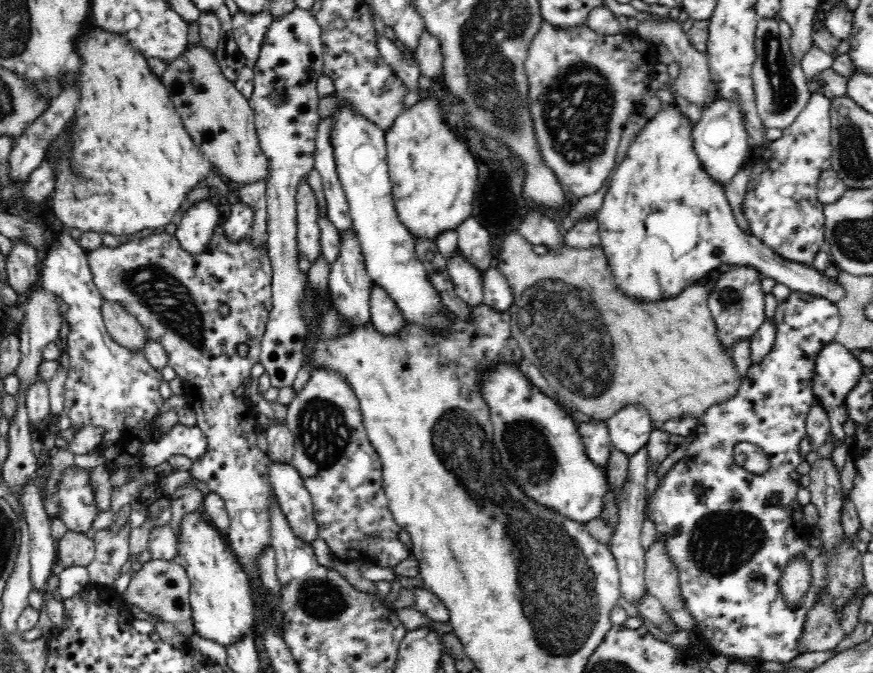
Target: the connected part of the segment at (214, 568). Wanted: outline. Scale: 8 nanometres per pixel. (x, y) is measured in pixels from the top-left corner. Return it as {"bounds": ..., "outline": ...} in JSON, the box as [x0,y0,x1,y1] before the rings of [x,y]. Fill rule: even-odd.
{"bounds":[174,509,254,647],"outline":[[[199,509],[182,516],[176,534],[178,552],[174,559],[186,569],[191,580],[189,599],[195,633],[200,638],[213,640],[226,647],[242,634],[251,633],[254,622],[254,591],[227,534],[222,536],[220,529],[203,516]]]}

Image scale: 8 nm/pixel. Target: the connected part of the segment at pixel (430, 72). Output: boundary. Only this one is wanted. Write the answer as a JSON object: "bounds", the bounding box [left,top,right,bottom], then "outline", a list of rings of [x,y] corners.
{"bounds":[414,28,443,79],"outline":[[[427,28],[422,30],[418,46],[414,50],[414,60],[422,75],[430,79],[441,75],[443,69],[442,47],[439,40]]]}

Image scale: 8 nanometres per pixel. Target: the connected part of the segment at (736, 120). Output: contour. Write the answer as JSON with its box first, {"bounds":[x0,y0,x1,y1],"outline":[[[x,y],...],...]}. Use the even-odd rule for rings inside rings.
{"bounds":[692,98,753,185],"outline":[[[720,98],[704,109],[702,117],[693,127],[692,137],[698,156],[712,178],[726,185],[741,168],[746,168],[753,150],[748,135],[741,104],[735,98]]]}

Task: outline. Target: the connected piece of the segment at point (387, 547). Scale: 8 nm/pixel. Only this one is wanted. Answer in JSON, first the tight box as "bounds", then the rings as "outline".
{"bounds":[285,369,412,568],"outline":[[[316,369],[315,371],[312,371],[307,384],[300,390],[300,392],[298,392],[297,396],[293,398],[293,401],[287,405],[285,422],[287,423],[288,428],[293,432],[294,452],[291,463],[297,467],[298,472],[301,472],[302,479],[304,479],[304,485],[306,485],[306,489],[309,490],[313,502],[315,521],[318,525],[317,536],[327,543],[332,555],[342,561],[348,561],[349,559],[363,559],[364,561],[368,561],[368,557],[363,555],[366,550],[370,548],[370,550],[372,550],[372,560],[374,560],[374,563],[381,567],[390,568],[393,568],[403,560],[410,558],[410,556],[412,556],[411,551],[408,551],[406,546],[404,546],[400,539],[398,539],[398,533],[401,528],[398,526],[397,521],[394,520],[393,514],[389,509],[389,502],[383,489],[381,462],[376,449],[370,444],[370,441],[366,436],[366,429],[364,429],[362,422],[362,413],[360,412],[358,399],[354,397],[354,391],[350,390],[348,382],[342,379],[342,375],[338,375],[338,373],[326,369]]]}

